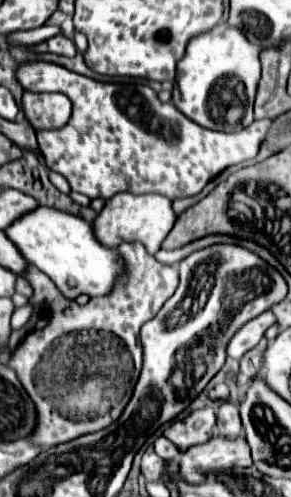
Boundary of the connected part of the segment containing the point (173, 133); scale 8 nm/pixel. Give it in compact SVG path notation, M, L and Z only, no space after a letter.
M32 62L18 68L18 80L24 90L36 92L62 92L72 102L72 116L64 128L56 130L38 130L38 146L40 152L52 172L62 174L74 192L86 194L88 198L112 198L118 192L146 194L146 192L162 192L164 196L182 198L198 194L212 178L222 174L228 166L252 160L258 156L260 144L266 138L272 122L254 120L248 128L240 132L214 132L198 126L188 120L172 102L162 104L158 94L146 84L110 84L86 78L82 74L70 72L64 66L50 62Z

